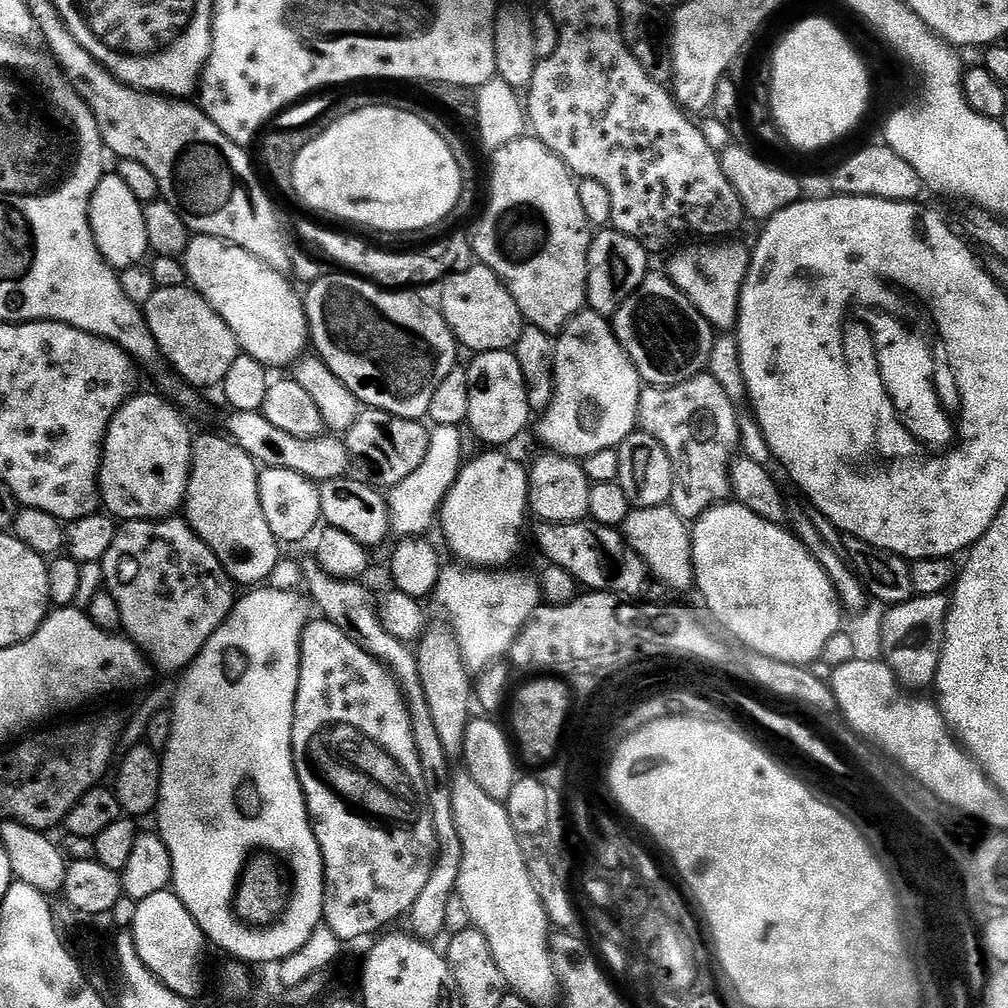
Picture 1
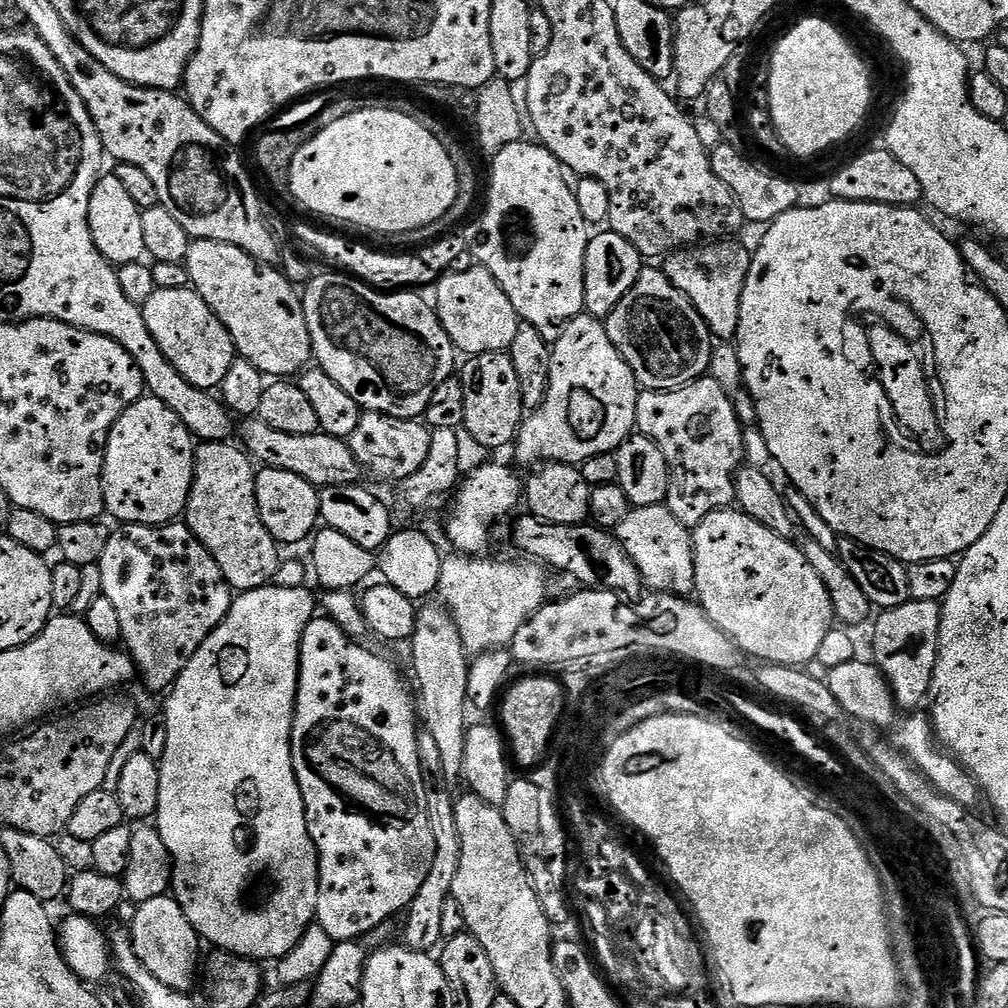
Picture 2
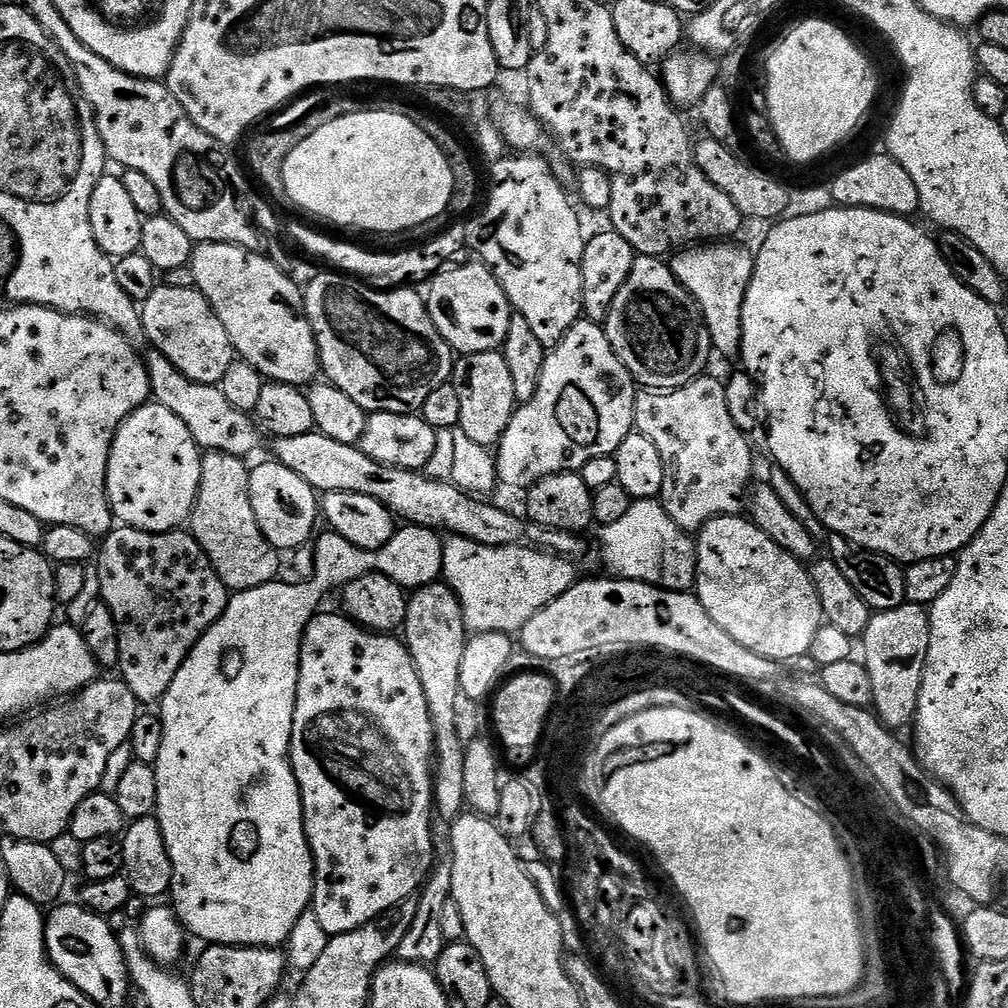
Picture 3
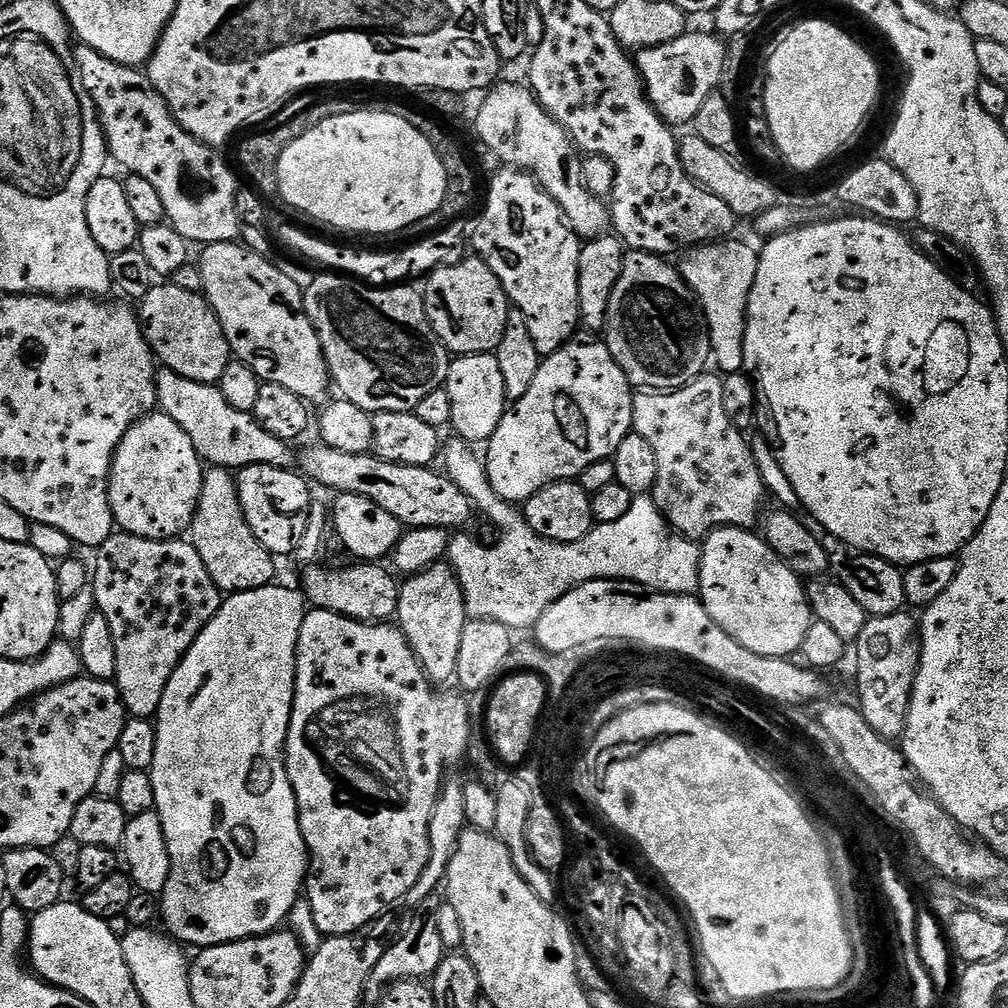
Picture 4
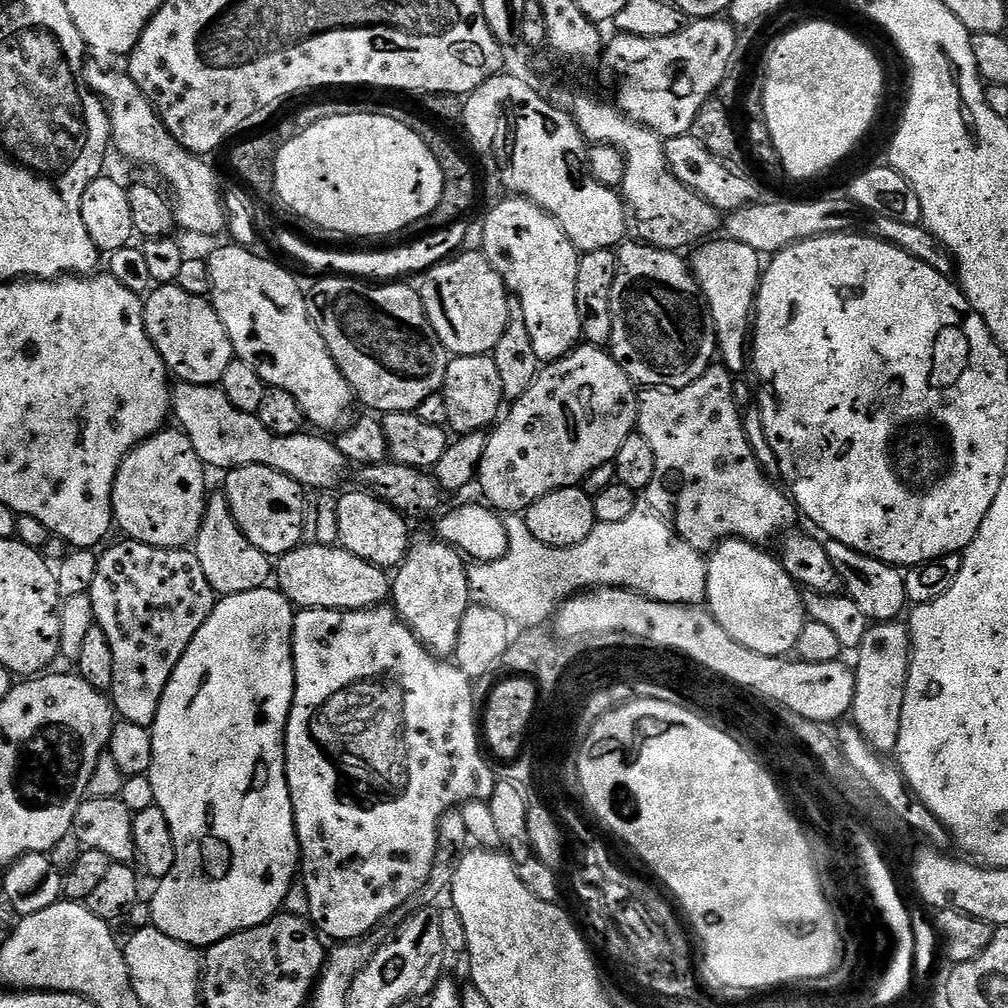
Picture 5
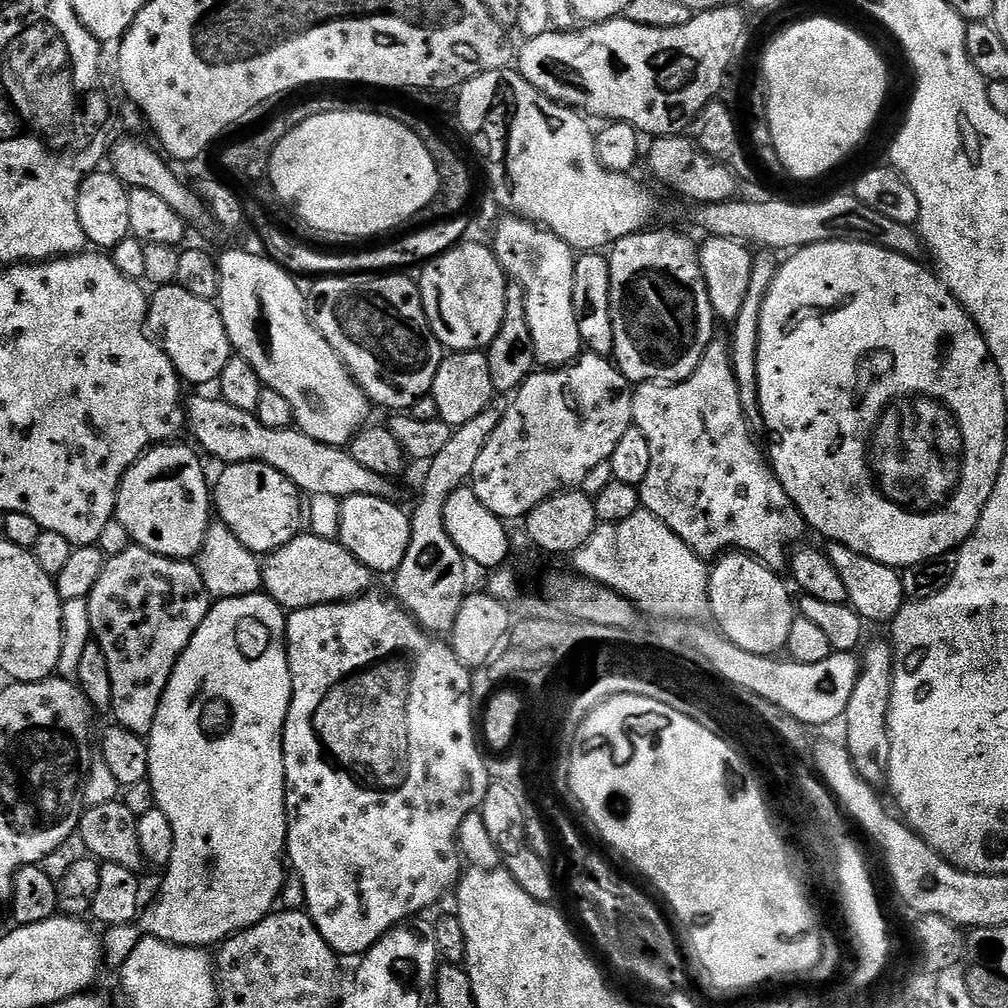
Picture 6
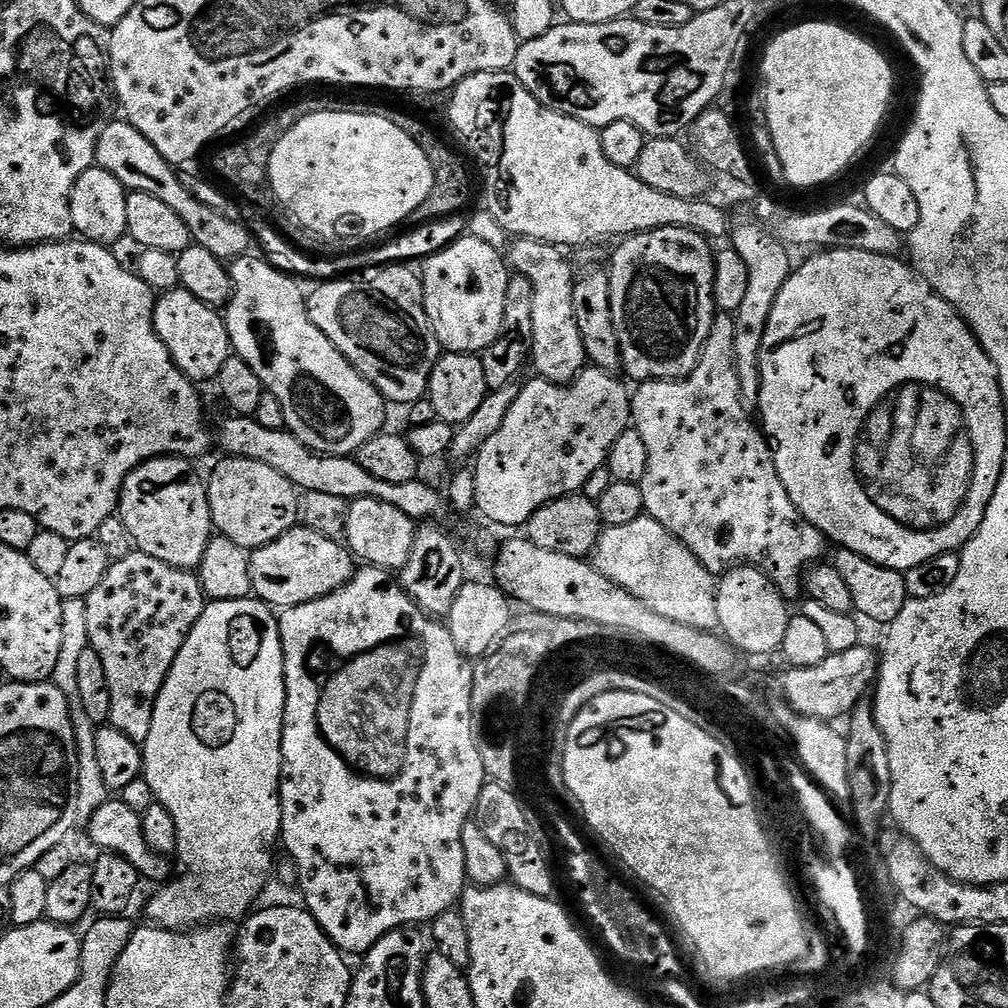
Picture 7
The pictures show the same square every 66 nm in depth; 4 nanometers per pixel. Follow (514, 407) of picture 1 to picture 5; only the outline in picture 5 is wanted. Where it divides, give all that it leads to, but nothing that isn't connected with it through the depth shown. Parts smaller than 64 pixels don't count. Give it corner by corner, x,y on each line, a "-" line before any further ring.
491,355
487,356
452,356
449,359
448,365
446,366
446,374
444,375
444,386
442,389
442,395
444,397
444,409
448,415
447,427
451,429
453,433
456,431
456,434
467,434
469,432
484,432
485,430
491,429
493,425
497,423
498,417
501,415
502,407
505,403
504,391
502,390
502,378
498,375
498,368
494,366

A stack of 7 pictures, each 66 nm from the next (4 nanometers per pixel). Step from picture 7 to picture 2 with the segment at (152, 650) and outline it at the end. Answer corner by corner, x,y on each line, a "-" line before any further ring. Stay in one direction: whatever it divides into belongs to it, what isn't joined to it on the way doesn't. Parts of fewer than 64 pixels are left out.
173,522
159,526
154,524
120,524
117,529
117,532
113,531
109,535
106,550
102,550
102,558
99,562
102,594
106,598
110,598
110,602
114,605
114,610
118,614
118,622
122,625
122,634
120,635
122,648
132,659
133,664
136,665
139,679
141,681
144,679
144,684
150,691
162,691
161,693
163,693
165,690
171,689
180,676
180,671
188,665
190,658
194,658
198,646
202,646
202,642
206,642
210,633
226,618
234,599
234,590
226,582
222,570
218,570
218,562
214,562
210,550
206,550
206,546
202,546
202,542
198,542
198,538
188,529
187,523

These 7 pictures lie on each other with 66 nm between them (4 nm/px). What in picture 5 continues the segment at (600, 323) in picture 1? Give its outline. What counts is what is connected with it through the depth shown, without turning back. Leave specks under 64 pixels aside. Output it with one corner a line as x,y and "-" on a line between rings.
584,342
573,348
569,356
545,363
536,373
536,381
530,386
530,390
526,390
526,394
522,394
517,400
511,401
509,408
512,409
509,412
507,409
499,423
491,429
486,442
486,450
482,454
482,462
478,469
478,485
480,484
481,494
497,508
493,508
497,513
520,514
527,510
531,504
538,502
538,498
542,498
554,490
583,485
584,479
590,474
590,470
595,470
597,466
615,461
618,450
622,450
622,442
626,442
626,438
633,435
636,428
637,403
638,392
632,383
632,379
624,373
622,366
618,366
618,362
612,357
611,351
605,350
603,347

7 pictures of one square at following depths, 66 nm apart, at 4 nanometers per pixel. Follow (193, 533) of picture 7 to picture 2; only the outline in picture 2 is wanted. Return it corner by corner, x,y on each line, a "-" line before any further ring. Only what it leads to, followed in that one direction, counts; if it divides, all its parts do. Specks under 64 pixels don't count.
150,394
140,397
138,402
130,405
122,415
118,418
118,422
114,422
114,426
108,435
108,444
104,447
104,507
107,515
113,516
116,522
120,524
170,524
177,518
185,515
188,507
188,495
192,489
192,471
196,468
196,449
194,447
194,437
192,431
189,430
182,422
182,418
178,418
178,414
174,414
174,410
170,410
158,398
154,398

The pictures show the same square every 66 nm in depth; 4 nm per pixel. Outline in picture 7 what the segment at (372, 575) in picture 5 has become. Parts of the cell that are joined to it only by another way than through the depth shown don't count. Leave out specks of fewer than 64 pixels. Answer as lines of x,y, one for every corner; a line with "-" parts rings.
297,526
282,534
282,538
274,538
261,548
251,549
248,561
250,562
250,582
255,599
264,601
273,610
283,610
302,606
306,602
314,602
350,582
354,571
354,557
339,539
324,537
307,526

